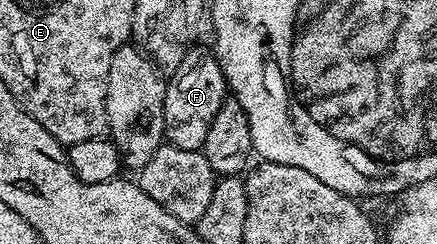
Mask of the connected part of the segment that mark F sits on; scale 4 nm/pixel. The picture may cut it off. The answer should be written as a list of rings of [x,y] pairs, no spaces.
[[[190,48],[183,63],[172,70],[165,86],[165,141],[184,149],[201,149],[207,139],[207,131],[211,131],[211,123],[215,123],[215,115],[219,115],[219,107],[226,99],[225,76],[216,56],[210,50],[208,53],[205,49]]]

